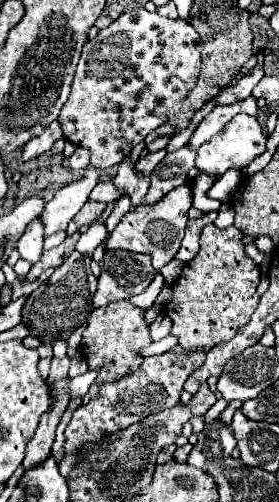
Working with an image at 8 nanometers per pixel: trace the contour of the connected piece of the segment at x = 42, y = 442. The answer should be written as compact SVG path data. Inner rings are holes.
M66 380L52 386L52 392L58 394L56 408L52 408L52 412L46 412L40 418L38 430L36 430L34 438L28 442L28 446L26 446L26 456L24 456L24 462L22 462L24 470L30 470L30 468L42 464L46 458L50 458L50 448L52 448L52 442L54 442L54 430L56 430L66 406L68 406Z

